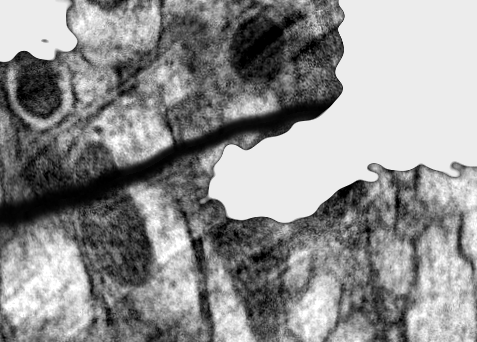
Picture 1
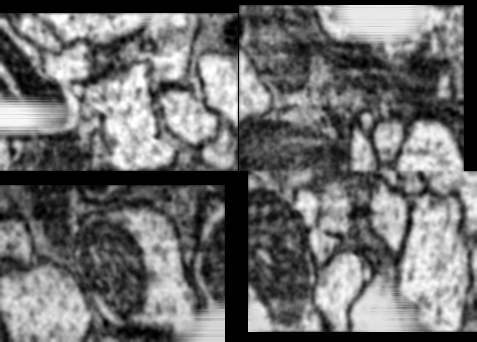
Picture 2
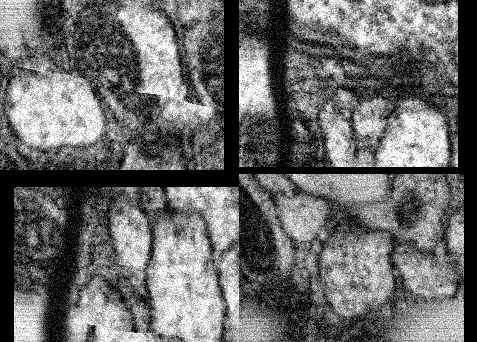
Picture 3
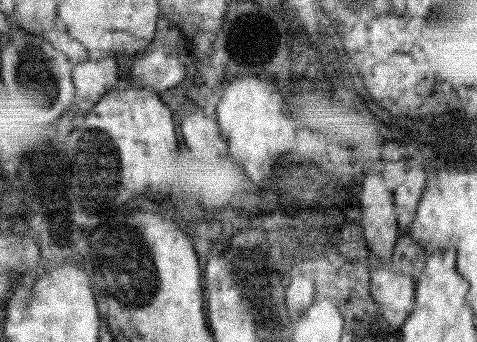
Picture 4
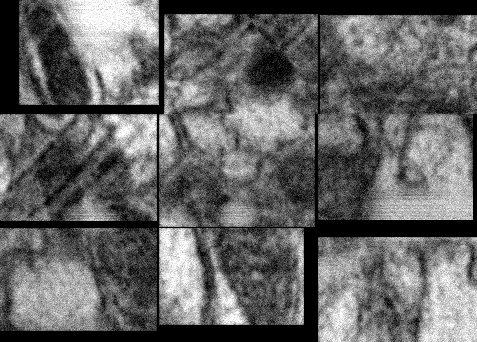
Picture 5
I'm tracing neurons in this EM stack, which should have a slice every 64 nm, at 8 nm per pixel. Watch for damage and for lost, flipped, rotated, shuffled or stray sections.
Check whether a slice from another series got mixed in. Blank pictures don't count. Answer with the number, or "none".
none

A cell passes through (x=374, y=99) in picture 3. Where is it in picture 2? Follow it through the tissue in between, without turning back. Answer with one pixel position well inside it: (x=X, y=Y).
(x=388, y=137)

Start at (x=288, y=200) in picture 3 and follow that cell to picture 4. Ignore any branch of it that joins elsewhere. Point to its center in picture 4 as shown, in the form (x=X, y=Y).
(x=93, y=78)

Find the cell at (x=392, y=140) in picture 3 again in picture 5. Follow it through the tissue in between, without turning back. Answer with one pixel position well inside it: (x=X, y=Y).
(x=438, y=166)

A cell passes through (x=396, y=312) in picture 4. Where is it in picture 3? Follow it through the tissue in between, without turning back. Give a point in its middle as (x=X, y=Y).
(x=130, y=224)

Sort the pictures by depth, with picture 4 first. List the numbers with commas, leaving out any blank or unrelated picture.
4, 1, 5, 2, 3

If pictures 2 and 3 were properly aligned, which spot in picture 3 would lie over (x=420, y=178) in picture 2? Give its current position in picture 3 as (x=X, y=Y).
(x=165, y=211)

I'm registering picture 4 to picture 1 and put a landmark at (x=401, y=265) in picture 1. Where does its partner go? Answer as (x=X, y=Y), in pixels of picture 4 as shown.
(x=399, y=281)

